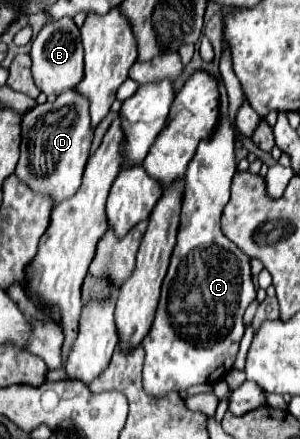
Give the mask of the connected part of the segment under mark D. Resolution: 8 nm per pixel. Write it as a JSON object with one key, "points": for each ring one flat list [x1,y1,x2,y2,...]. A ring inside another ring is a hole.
{"points":[[74,91,60,93,54,101,46,101,44,105,34,107,22,117,22,145,20,145,20,161,16,167,16,177,26,181,28,187,36,193,48,193,54,203,60,203,66,197,72,197,82,181,84,165,90,155,94,131,90,129,90,101]]}

